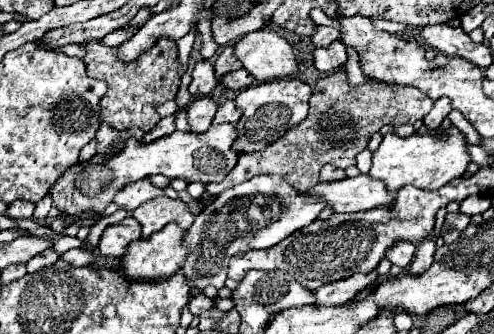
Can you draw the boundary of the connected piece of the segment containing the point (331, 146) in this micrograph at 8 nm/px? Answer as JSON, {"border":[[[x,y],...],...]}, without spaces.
{"border":[[[338,70],[318,80],[310,96],[306,120],[302,120],[298,126],[292,126],[288,134],[278,138],[278,142],[272,142],[272,146],[268,146],[264,152],[240,154],[238,164],[230,172],[230,188],[258,174],[280,174],[290,182],[290,186],[302,192],[310,190],[320,182],[318,172],[324,164],[332,164],[342,170],[356,166],[356,154],[368,146],[372,134],[386,124],[414,124],[430,112],[432,104],[434,102],[422,90],[412,86],[388,86],[376,80],[350,86],[346,70]]]}

